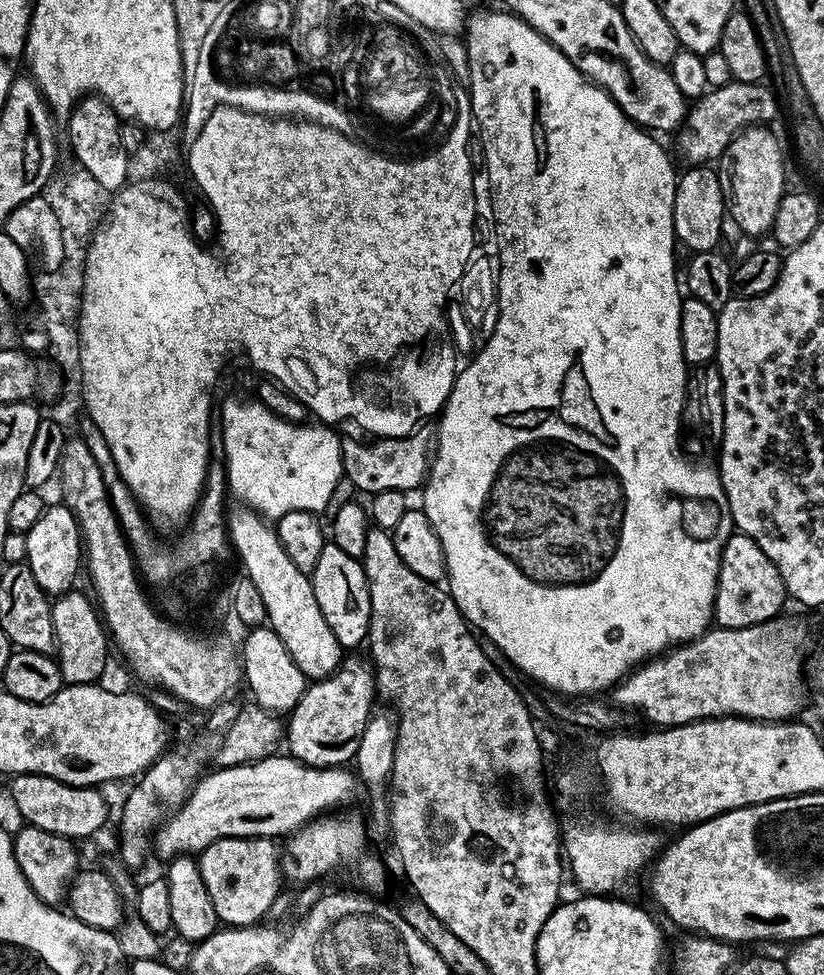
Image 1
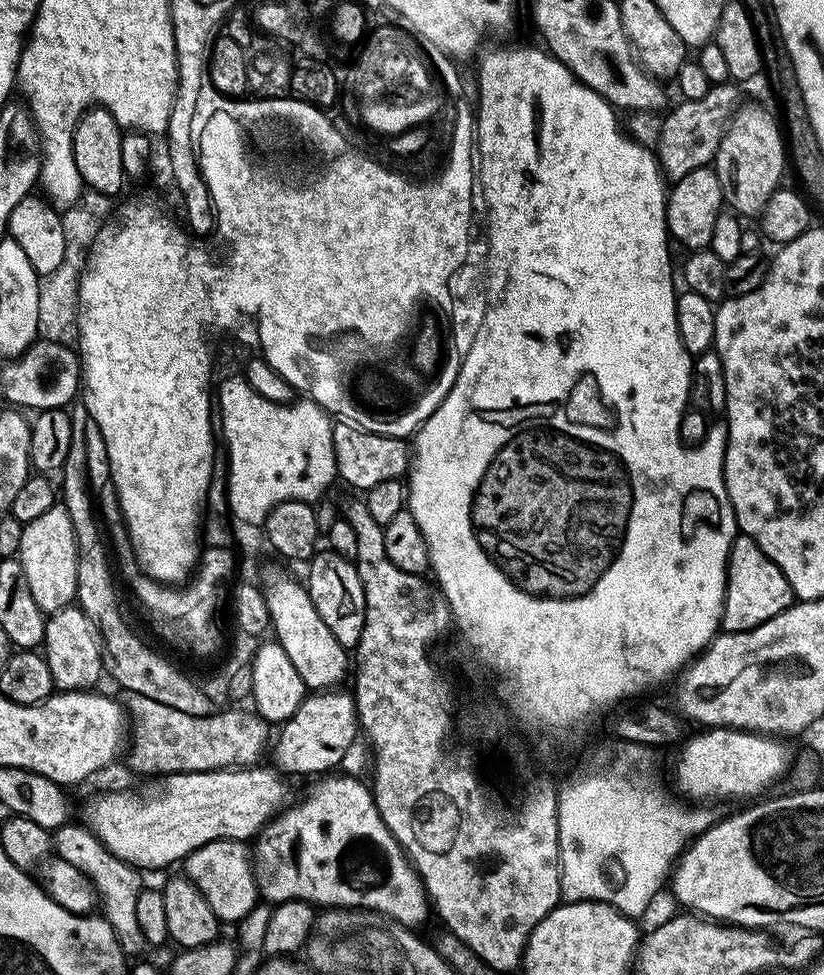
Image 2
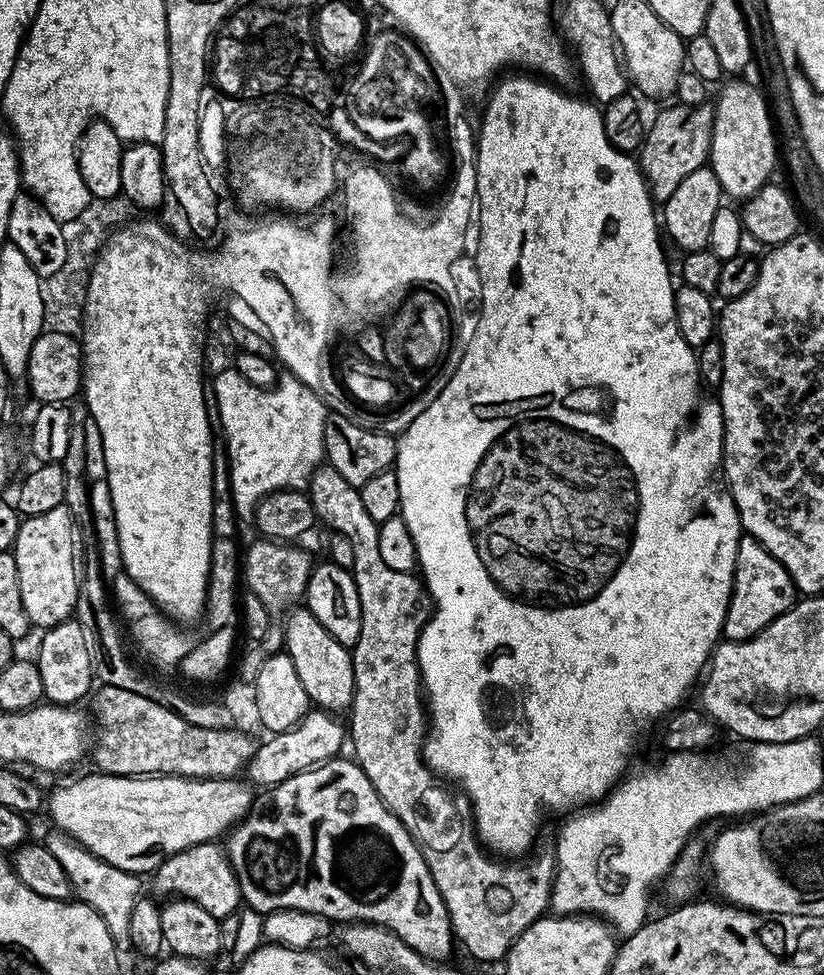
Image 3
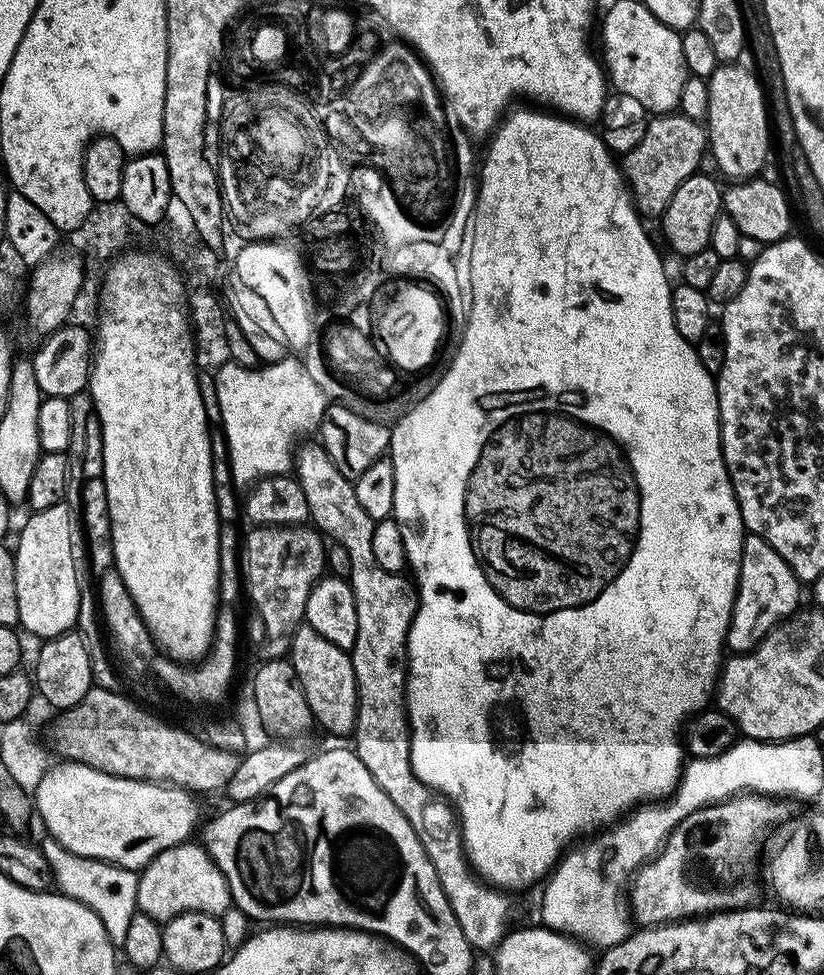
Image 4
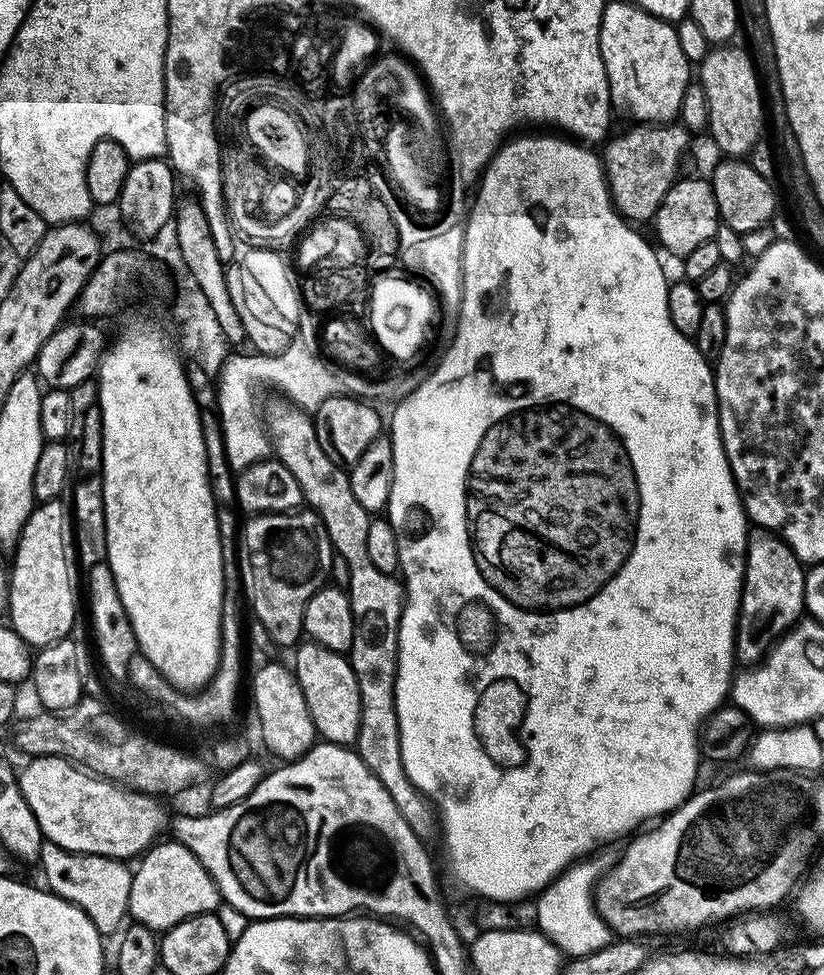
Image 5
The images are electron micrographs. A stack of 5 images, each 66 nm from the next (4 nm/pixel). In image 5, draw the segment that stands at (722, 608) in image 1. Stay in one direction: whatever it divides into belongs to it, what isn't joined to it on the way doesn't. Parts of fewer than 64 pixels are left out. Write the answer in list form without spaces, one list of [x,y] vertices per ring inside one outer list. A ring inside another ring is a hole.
[[[753,527],[748,533],[748,548],[744,551],[744,586],[740,590],[740,615],[736,618],[736,658],[741,665],[760,663],[773,644],[801,619],[804,606],[805,565],[792,552],[781,536],[765,528]]]

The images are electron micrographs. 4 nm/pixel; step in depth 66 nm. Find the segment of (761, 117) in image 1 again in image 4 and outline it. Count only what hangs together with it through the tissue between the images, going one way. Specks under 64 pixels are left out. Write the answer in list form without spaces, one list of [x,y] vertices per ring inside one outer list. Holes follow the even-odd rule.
[[[679,112],[656,114],[644,128],[640,141],[622,156],[622,171],[632,194],[632,203],[636,205],[641,217],[663,217],[674,190],[686,182],[686,178],[701,171],[700,163],[709,151],[708,130],[701,121],[686,118]]]

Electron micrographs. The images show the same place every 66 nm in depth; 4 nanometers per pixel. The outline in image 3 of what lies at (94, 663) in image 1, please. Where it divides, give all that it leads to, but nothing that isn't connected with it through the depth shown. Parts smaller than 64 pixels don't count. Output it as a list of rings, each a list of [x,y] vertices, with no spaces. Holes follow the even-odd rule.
[[[69,618],[61,624],[47,629],[40,640],[40,653],[34,656],[38,672],[42,674],[44,700],[50,704],[76,706],[84,695],[87,697],[94,688],[94,669],[92,667],[93,641],[79,620]]]

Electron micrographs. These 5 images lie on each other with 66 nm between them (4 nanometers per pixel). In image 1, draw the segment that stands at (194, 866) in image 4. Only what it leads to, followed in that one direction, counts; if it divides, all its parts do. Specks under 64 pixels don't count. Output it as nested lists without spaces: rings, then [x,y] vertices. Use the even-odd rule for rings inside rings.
[[[226,838],[214,842],[199,853],[198,863],[202,882],[206,882],[206,890],[214,902],[216,918],[221,925],[246,928],[259,925],[265,919],[275,896],[282,891],[282,876],[278,871],[278,848],[272,844],[275,843],[268,838]]]

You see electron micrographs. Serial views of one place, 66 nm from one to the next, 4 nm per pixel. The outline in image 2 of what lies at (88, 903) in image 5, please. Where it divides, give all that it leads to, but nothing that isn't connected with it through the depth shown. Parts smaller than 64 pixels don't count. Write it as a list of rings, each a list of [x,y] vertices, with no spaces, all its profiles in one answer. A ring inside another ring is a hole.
[[[69,822],[54,832],[54,852],[61,856],[70,866],[78,866],[86,878],[96,888],[99,903],[104,904],[102,915],[108,921],[109,926],[116,932],[120,943],[120,949],[125,957],[132,958],[145,951],[146,945],[142,930],[138,930],[137,903],[138,894],[142,887],[141,873],[132,865],[120,860],[92,833],[92,829],[83,823]],[[81,824],[81,825],[80,825]]]

